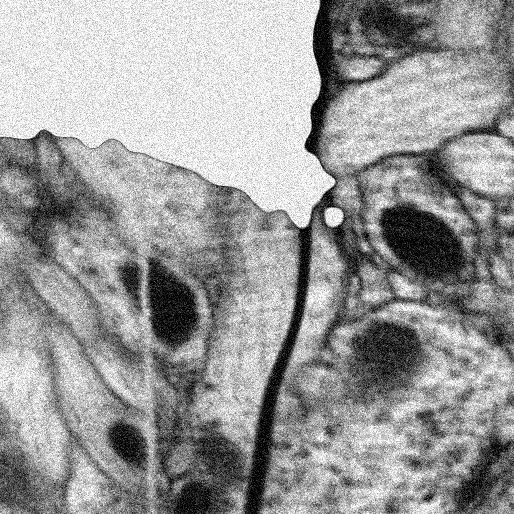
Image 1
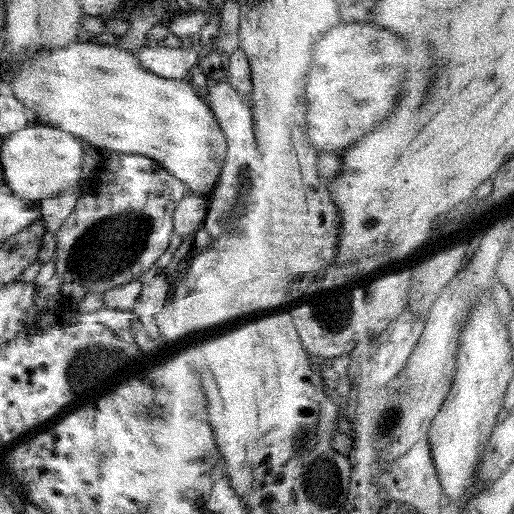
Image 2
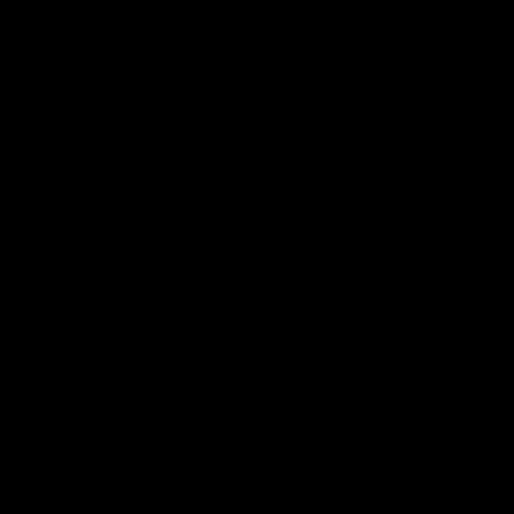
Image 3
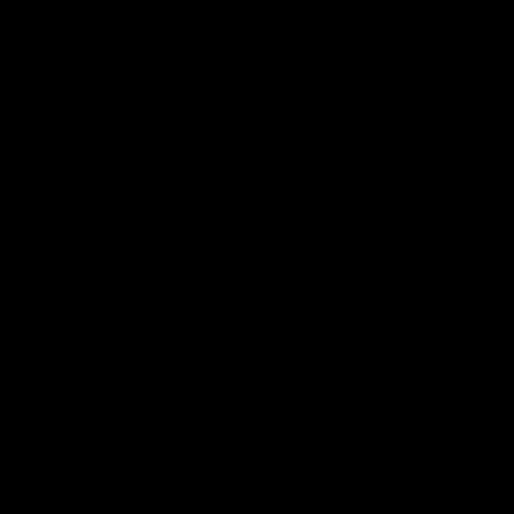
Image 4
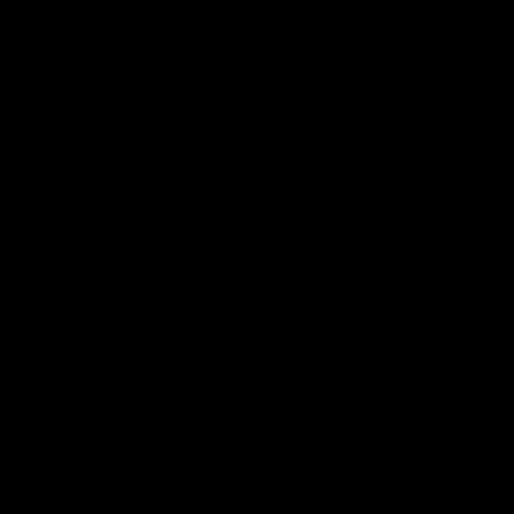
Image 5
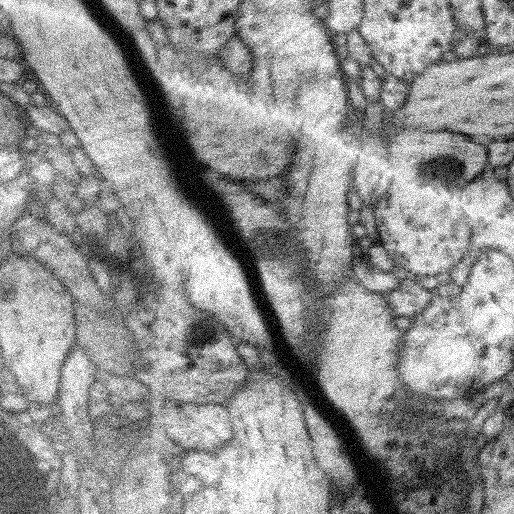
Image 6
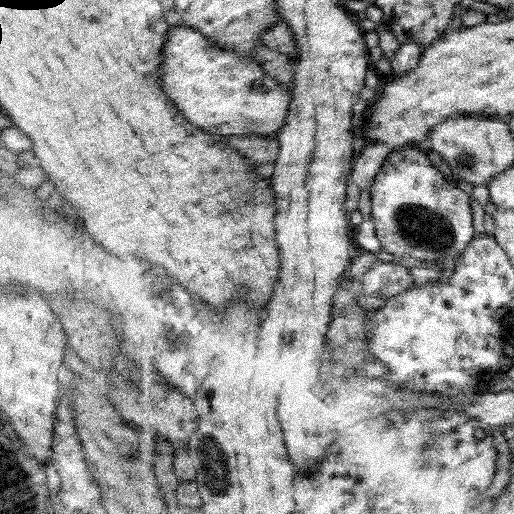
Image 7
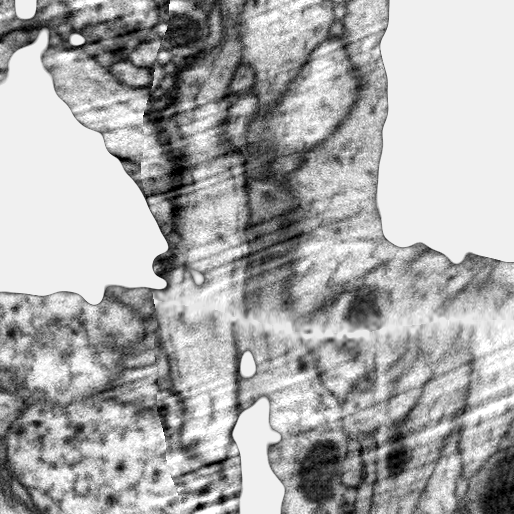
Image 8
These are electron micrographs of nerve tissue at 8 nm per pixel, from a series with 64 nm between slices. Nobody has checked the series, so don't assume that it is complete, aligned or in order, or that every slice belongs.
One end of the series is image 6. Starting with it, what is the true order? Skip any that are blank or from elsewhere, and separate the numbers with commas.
6, 7, 8, 1, 2

